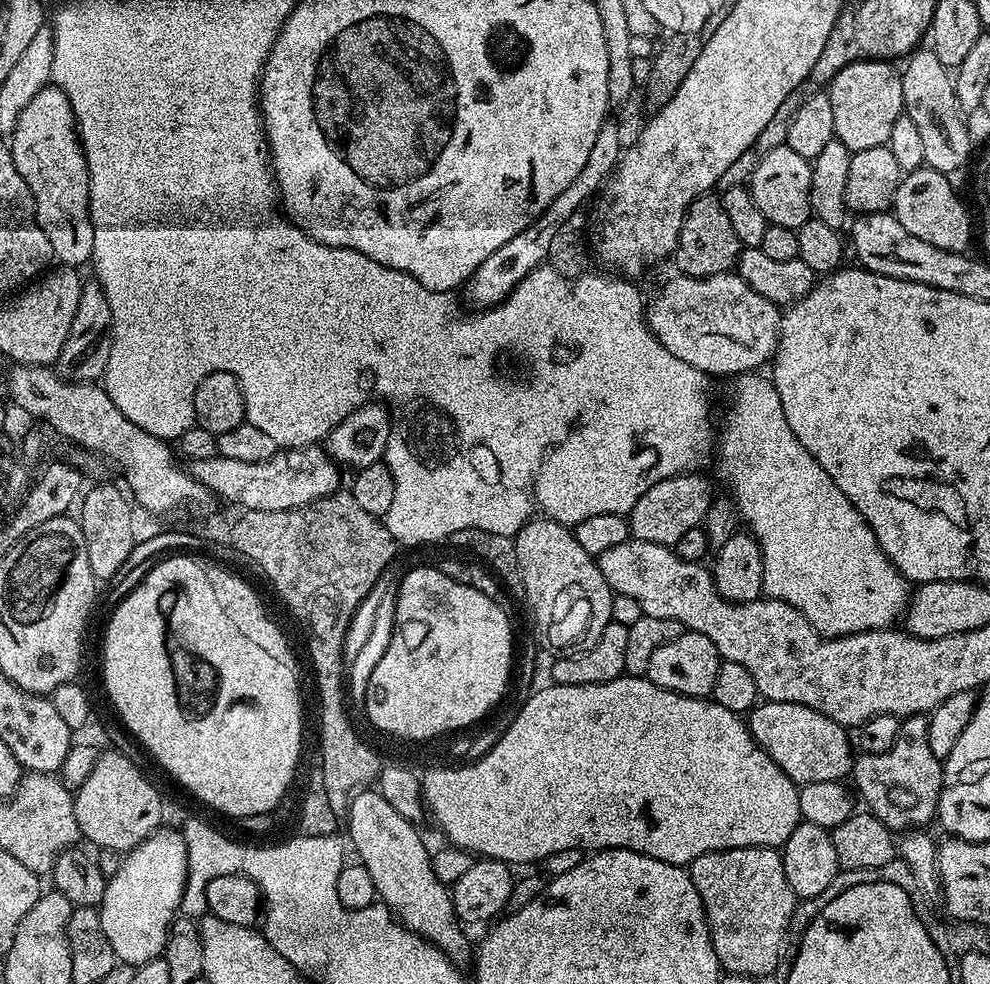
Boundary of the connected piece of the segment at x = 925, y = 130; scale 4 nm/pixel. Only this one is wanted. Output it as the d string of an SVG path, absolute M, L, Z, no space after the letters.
M916 50L907 57L908 65L900 72L904 110L914 118L922 137L922 154L925 165L945 174L953 174L968 160L972 152L972 140L964 125L965 113L960 110L956 97L956 86L950 68L943 65L931 50Z

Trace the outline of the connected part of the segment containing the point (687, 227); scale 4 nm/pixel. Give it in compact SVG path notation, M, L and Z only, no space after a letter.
M719 195L698 196L688 207L684 215L682 230L678 234L674 261L675 271L681 276L706 278L714 274L733 271L736 261L740 259L742 245L738 234L734 234L734 225L724 209L723 199Z

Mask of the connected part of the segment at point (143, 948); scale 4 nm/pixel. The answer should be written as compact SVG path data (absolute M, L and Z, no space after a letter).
M157 829L121 859L118 874L105 883L98 909L103 934L121 963L137 968L163 955L187 880L188 851L179 829Z

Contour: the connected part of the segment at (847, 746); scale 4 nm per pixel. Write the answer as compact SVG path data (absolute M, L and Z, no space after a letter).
M764 700L757 703L756 707L747 713L746 723L748 733L755 738L758 746L762 750L766 750L766 754L770 754L770 758L774 758L776 765L798 786L810 782L843 781L852 771L854 744L853 741L852 744L848 741L849 729L845 728L843 724L826 718L826 714L822 714L810 706L802 706L794 702Z

